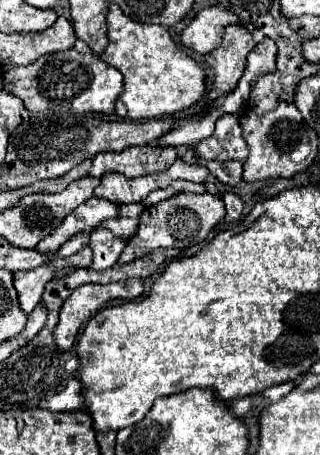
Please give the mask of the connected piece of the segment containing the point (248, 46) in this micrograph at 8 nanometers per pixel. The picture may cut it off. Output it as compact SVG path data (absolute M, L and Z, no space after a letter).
M228 26L224 30L222 44L204 56L210 70L216 70L212 80L212 90L208 92L208 102L216 102L236 88L246 68L246 56L254 48L252 28L248 26Z

